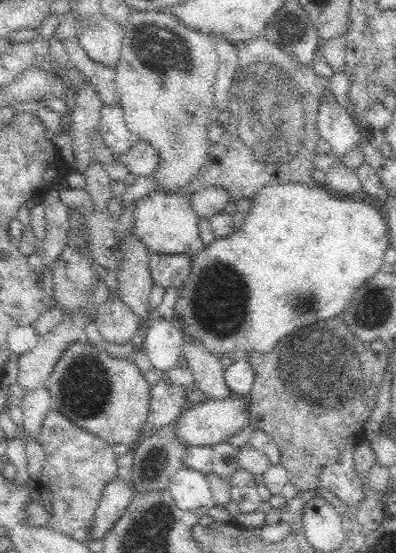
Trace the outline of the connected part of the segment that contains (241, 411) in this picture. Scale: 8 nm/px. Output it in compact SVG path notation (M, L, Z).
M231 396L220 400L205 399L189 409L185 409L173 423L173 438L183 444L185 449L193 446L210 448L228 440L243 426L247 426L247 417L250 417L248 397Z

